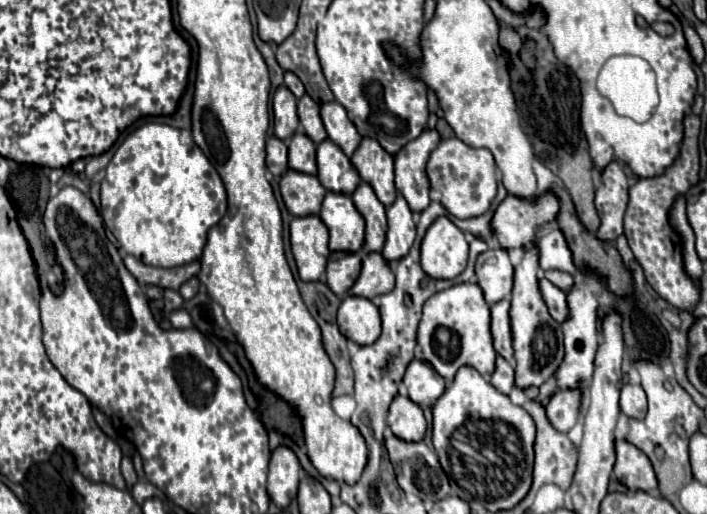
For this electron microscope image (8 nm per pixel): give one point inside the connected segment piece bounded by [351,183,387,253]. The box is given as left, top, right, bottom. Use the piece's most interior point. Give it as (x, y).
(373, 211)

